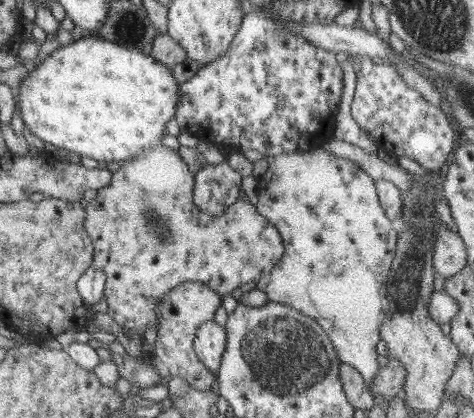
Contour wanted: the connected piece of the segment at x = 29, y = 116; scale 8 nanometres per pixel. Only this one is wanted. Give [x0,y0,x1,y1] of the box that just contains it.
[17,37,181,164]

